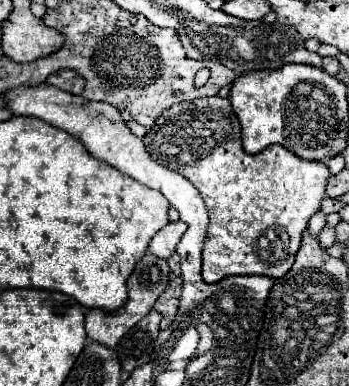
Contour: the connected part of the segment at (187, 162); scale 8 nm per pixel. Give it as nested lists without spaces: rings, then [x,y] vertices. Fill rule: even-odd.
[[[200,98],[198,102],[180,102],[164,110],[158,122],[144,136],[144,146],[150,156],[170,170],[188,178],[204,198],[210,224],[208,238],[202,248],[202,278],[214,284],[226,276],[236,274],[262,274],[268,278],[282,278],[292,264],[300,248],[302,232],[308,220],[318,212],[324,200],[324,188],[330,178],[330,170],[324,162],[310,162],[280,144],[270,145],[258,154],[244,152],[240,144],[240,124],[228,102],[228,98]]]

